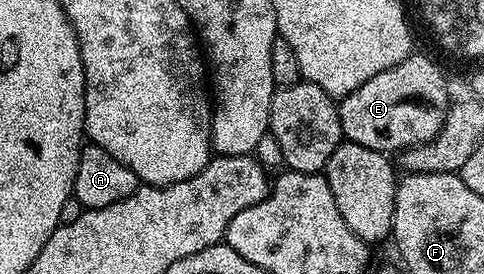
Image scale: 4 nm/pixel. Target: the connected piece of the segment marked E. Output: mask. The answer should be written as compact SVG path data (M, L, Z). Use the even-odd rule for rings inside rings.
M413 52L406 60L394 64L394 68L370 76L362 88L354 88L354 92L339 99L338 105L347 141L362 144L362 148L399 152L438 136L450 109L448 82L426 55Z

